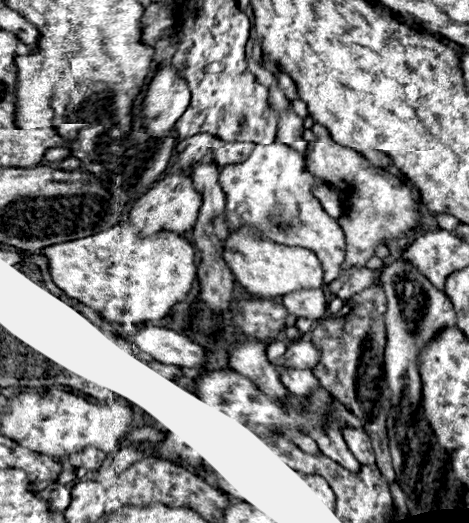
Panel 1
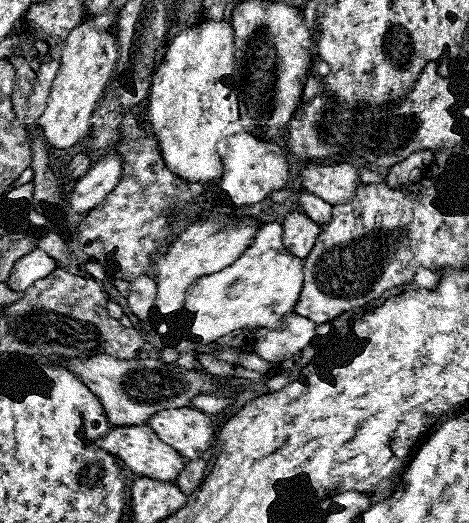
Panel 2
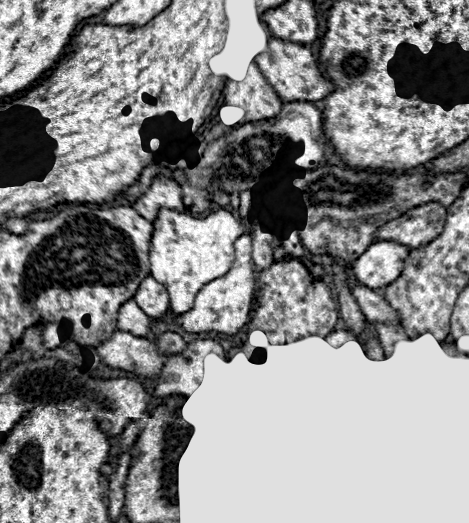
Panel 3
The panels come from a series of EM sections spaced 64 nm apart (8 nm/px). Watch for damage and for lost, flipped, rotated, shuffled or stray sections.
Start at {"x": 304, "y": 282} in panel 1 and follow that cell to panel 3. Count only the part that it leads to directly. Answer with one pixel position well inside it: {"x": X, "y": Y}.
{"x": 225, "y": 305}

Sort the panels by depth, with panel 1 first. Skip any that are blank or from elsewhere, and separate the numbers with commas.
1, 2, 3

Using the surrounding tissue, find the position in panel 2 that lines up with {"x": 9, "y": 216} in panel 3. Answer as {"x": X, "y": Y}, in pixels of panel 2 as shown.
{"x": 425, "y": 284}

